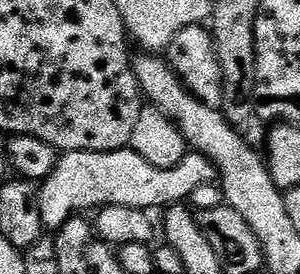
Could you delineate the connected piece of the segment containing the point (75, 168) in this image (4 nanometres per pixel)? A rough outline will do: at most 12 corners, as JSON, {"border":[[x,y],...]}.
{"border":[[131,147],[65,152],[39,185],[45,229],[110,206],[163,210],[217,179]]}

